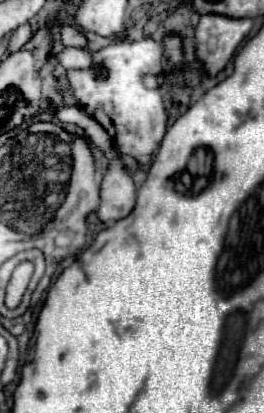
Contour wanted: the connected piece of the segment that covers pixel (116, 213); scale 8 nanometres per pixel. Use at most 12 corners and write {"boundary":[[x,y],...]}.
{"boundary":[[118,158],[102,180],[96,216],[118,222],[134,210],[136,188]]}

